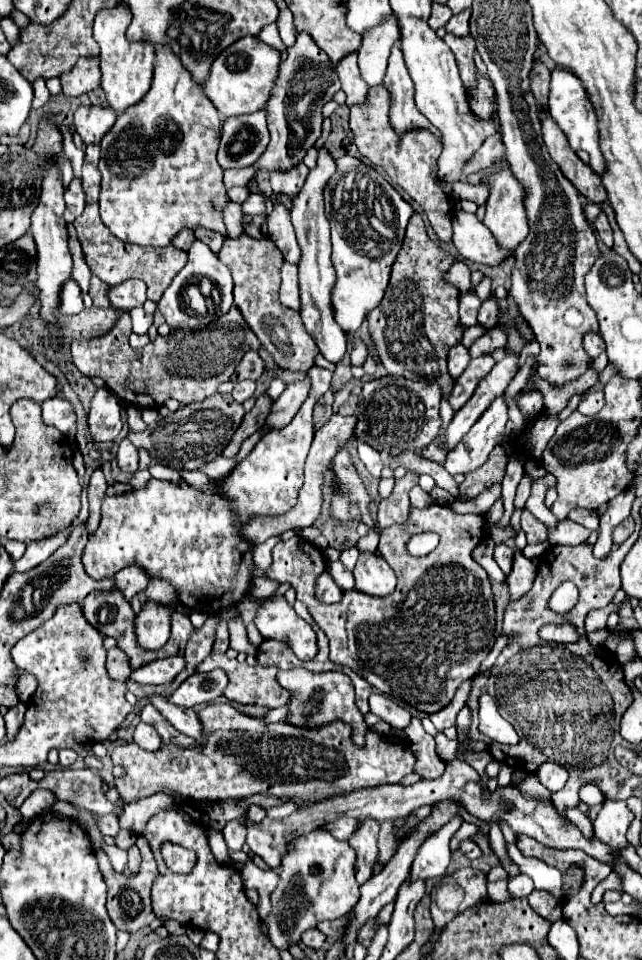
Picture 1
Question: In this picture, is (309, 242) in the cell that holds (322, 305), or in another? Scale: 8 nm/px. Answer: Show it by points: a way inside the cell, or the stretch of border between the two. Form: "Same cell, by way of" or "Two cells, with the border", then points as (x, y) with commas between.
Same cell, by way of (313, 273)

